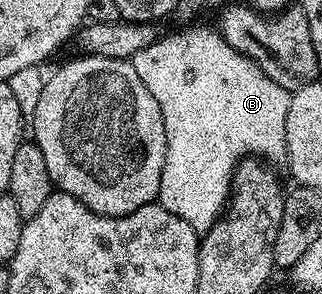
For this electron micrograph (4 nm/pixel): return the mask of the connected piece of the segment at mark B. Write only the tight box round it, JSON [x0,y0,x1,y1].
[130,25,291,233]

